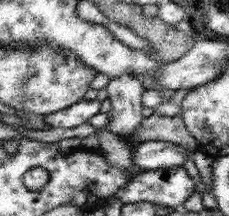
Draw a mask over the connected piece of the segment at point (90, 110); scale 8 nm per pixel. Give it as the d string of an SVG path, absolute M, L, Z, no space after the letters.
M82 100L69 108L58 110L42 118L42 124L49 128L73 130L81 124L89 123L101 112L101 100Z

